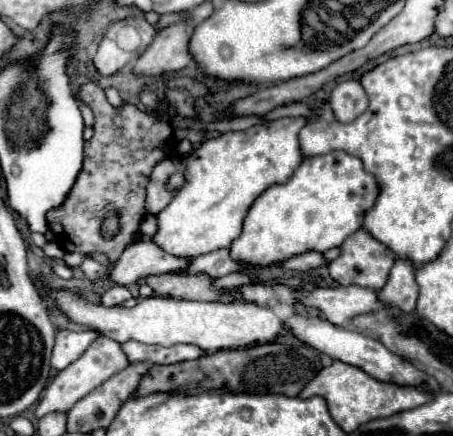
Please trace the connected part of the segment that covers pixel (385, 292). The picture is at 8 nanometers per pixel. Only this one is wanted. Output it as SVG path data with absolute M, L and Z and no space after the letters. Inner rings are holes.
M397 259L387 285L379 291L385 301L389 301L391 307L399 307L405 311L413 311L417 297L419 297L419 285L415 281L415 265L409 259Z

